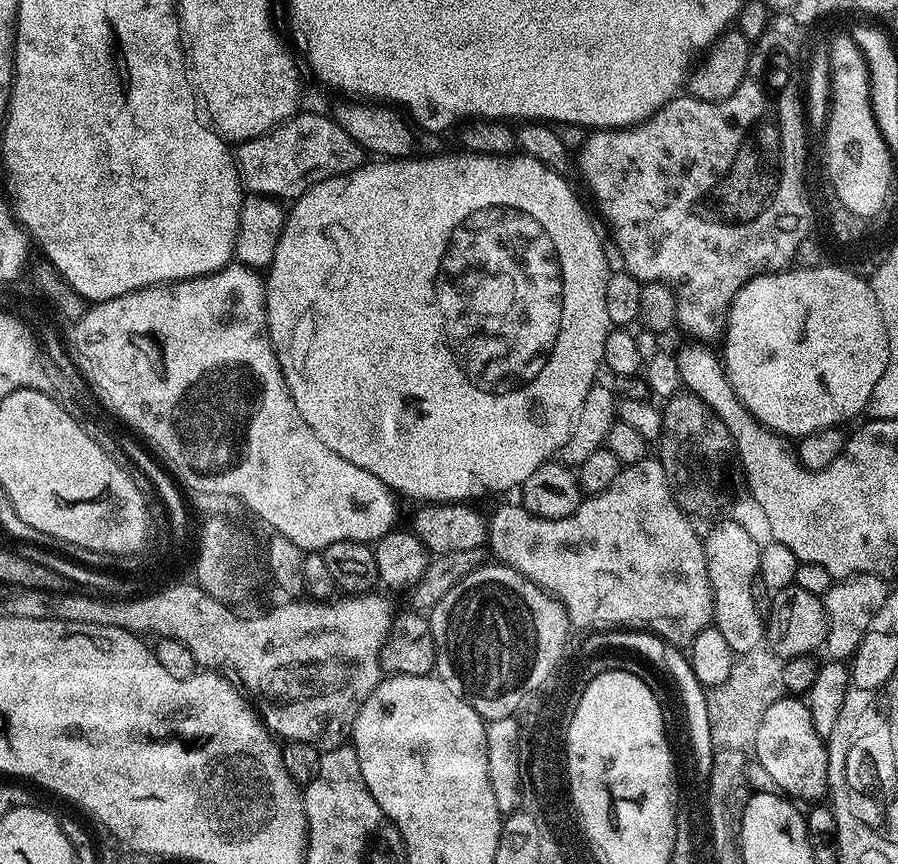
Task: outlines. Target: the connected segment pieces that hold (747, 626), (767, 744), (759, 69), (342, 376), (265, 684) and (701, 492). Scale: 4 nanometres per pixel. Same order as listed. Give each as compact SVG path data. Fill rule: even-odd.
M725 518L703 537L706 570L712 587L712 618L714 627L726 638L730 650L737 654L752 652L766 640L766 620L754 606L754 582L760 575L761 541L752 537L747 523L739 524Z
M785 694L780 699L773 701L770 706L766 706L766 710L758 722L758 734L754 738L752 748L754 753L756 752L756 760L760 763L761 770L777 784L773 785L783 795L796 802L801 802L800 800L816 802L819 801L816 799L820 795L823 797L827 793L828 746L825 737L820 736L818 730L814 730L814 718L810 718L810 710L803 699L792 694Z
M776 14L773 15L772 19L769 20L766 26L766 34L762 34L760 40L755 41L754 47L752 49L752 57L748 63L748 69L746 70L746 78L738 86L738 90L734 90L734 94L730 94L730 98L725 100L719 100L718 103L710 102L709 100L697 100L695 95L692 94L681 94L676 97L675 100L671 100L669 104L664 106L662 110L655 112L649 120L644 120L641 124L636 124L632 128L614 128L611 130L596 130L589 135L587 142L582 151L578 154L578 159L580 159L580 170L584 174L585 178L588 179L588 184L592 187L593 192L596 194L597 200L600 202L600 208L603 214L608 218L609 222L612 223L612 232L616 235L616 244L620 247L620 256L624 259L623 267L631 276L635 276L637 280L641 282L647 281L663 281L669 286L676 286L679 280L685 280L688 283L688 293L681 295L679 297L679 327L686 328L688 331L693 332L693 337L699 338L704 342L712 342L712 339L719 337L721 335L722 329L726 323L725 313L728 311L729 304L732 303L732 299L738 294L738 290L747 282L747 280L753 280L756 276L765 276L768 272L779 272L791 265L793 261L797 259L798 253L800 251L800 243L803 239L810 236L810 224L806 220L806 210L804 209L804 196L800 196L800 159L801 159L801 126L800 126L800 111L805 108L805 101L802 99L802 92L800 96L800 82L802 86L802 60L800 64L800 32L802 32L801 25L794 22L794 18L791 14ZM746 146L746 152L748 150L760 150L762 158L764 160L764 170L776 170L778 174L778 184L780 184L780 190L776 196L740 196L740 148Z
M463 154L464 156L426 156L423 158L376 158L366 162L358 170L347 172L341 176L330 178L326 182L318 182L306 194L302 194L287 209L284 217L284 229L278 238L278 250L274 254L270 271L266 276L266 306L268 307L268 336L272 339L272 348L280 363L282 374L286 378L286 386L290 390L290 398L294 398L294 406L298 406L298 414L306 418L306 426L334 450L346 462L354 462L354 466L362 466L362 470L370 470L374 478L378 478L401 497L409 496L415 502L430 504L459 504L461 502L477 502L483 496L492 496L495 492L508 492L511 488L519 489L538 470L538 466L549 463L552 456L561 451L564 443L570 438L574 422L582 410L582 402L586 402L586 394L590 394L592 385L597 383L596 376L602 372L606 338L613 327L610 314L606 314L606 282L610 275L608 260L604 257L604 244L592 225L586 209L580 205L576 192L567 184L565 177L548 168L532 156L517 154L515 156L481 156L479 154Z
M172 582L169 588L161 587L159 590L149 591L147 594L133 595L131 598L109 598L104 594L89 594L84 590L74 592L43 592L42 590L30 590L29 588L17 591L2 608L3 615L13 616L14 618L38 618L39 620L61 620L62 622L82 622L90 626L114 626L121 628L127 632L135 632L141 638L148 638L153 632L156 638L174 638L178 642L182 642L182 646L186 646L186 650L190 650L190 654L194 654L197 665L204 670L219 670L221 673L227 674L233 681L238 682L244 687L243 695L250 701L251 707L255 709L261 720L264 721L265 728L277 737L283 738L285 741L297 740L298 742L306 742L310 746L314 746L317 750L327 750L329 748L341 748L349 743L352 727L354 726L354 718L358 718L358 710L362 706L362 702L366 702L366 698L370 698L370 694L380 684L382 679L382 669L380 667L380 651L388 637L388 631L392 629L394 619L394 611L392 612L392 604L384 596L376 596L375 591L365 592L363 594L344 594L341 600L337 598L315 599L315 598L292 598L286 603L280 604L277 608L269 610L265 616L252 616L249 620L243 620L238 613L223 600L216 600L209 594L205 588L201 588L195 582L177 583Z
M681 390L670 399L665 399L662 404L664 418L662 420L662 435L658 441L660 453L658 459L662 470L666 470L666 478L672 486L672 494L676 504L689 518L696 516L712 516L724 508L724 483L728 480L728 463L733 463L734 449L732 435L726 430L726 422L702 402L702 398L692 395L687 390Z

